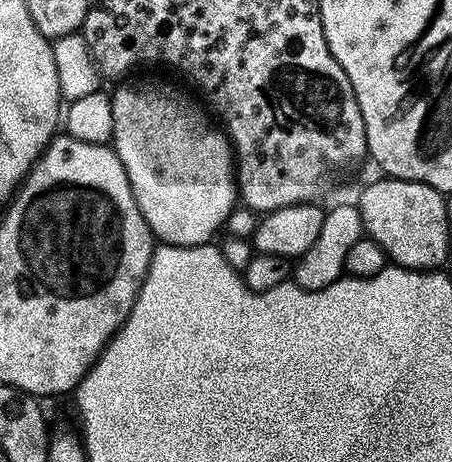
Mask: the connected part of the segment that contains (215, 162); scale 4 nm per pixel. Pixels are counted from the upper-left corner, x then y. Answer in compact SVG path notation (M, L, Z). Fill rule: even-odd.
M123 87L119 92L114 92L111 100L113 105L113 133L115 134L113 146L117 157L121 157L121 165L125 165L125 173L129 177L129 185L133 189L133 197L137 201L137 209L141 209L141 217L149 225L152 236L160 244L169 247L201 247L212 242L211 239L223 227L223 222L231 215L235 203L237 207L237 188L235 185L235 157L230 139L222 130L213 128L207 124L203 111L194 107L179 91L170 91L167 87Z

